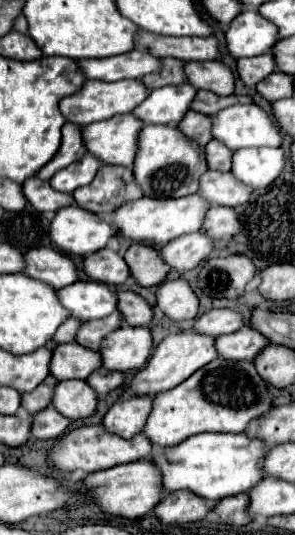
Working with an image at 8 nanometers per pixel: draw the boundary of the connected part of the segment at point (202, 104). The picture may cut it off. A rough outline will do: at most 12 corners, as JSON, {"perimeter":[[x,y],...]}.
{"perimeter":[[197,90],[191,110],[215,116],[233,104],[251,104],[249,96],[221,98]]}

